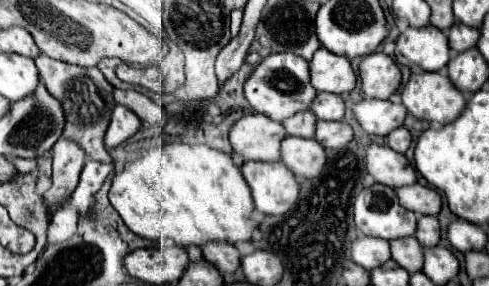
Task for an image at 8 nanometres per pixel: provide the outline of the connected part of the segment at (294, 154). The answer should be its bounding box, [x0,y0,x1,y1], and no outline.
[280,136,326,178]

